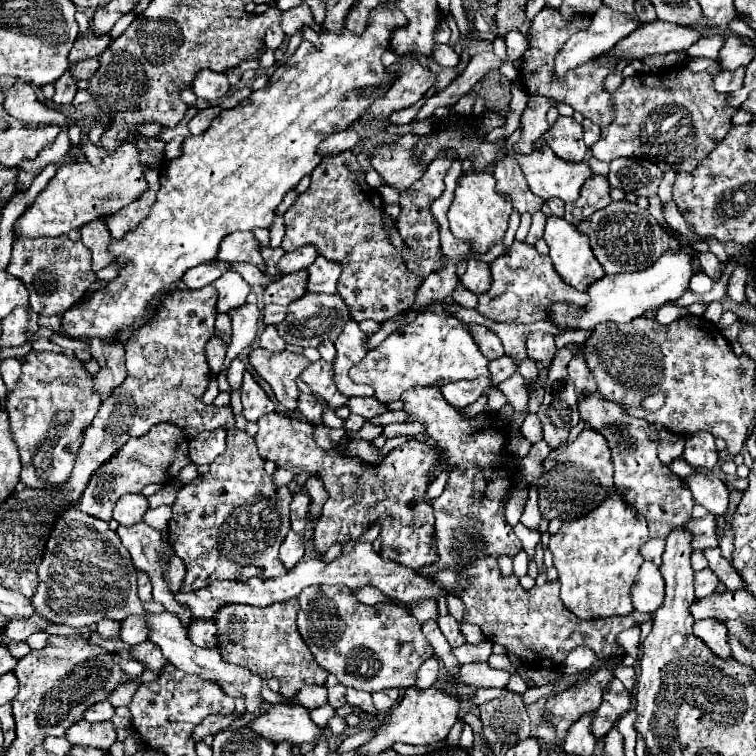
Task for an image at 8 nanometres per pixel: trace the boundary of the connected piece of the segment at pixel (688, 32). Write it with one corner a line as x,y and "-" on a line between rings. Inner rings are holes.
654,21
638,27
634,33
630,33
626,39
622,39
616,47
614,53
624,59
644,59
646,55
654,53
672,53
672,51
682,51
694,45
700,39
698,29
680,29
676,23
666,23
666,21

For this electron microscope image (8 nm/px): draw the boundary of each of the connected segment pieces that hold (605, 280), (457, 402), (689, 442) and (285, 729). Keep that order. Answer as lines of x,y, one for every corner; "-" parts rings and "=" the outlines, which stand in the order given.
680,247
680,251
664,251
658,261
654,261
654,265
650,265
648,269
636,271
636,273
618,273
618,275
604,275
602,279
594,281
588,287
588,295
590,295
590,303
586,307
572,307
566,303
556,303
552,305
550,313
552,313
552,323
556,327
564,329
594,329
596,323
604,323
604,321
616,321
616,323
630,323
638,317
642,317
646,311
656,311
658,307
662,307
664,303
676,301
680,299
690,285
692,275
698,273
698,267
692,265
694,253
686,251
684,247
=
462,379
458,383
448,383
442,387
442,395
446,397
446,401
454,407
466,407
470,403
474,403
488,387
492,387
490,379
=
698,431
686,437
686,449
682,455
688,465
700,469
712,469
718,461
718,451
714,445
714,437
706,431
=
286,703
272,705
268,713
254,717
248,727
272,743
290,739
292,743
300,745
306,741
318,741
322,737
320,727
310,719
306,707

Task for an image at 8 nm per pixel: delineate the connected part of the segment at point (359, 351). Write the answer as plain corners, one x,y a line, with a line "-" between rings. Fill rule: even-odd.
350,321
346,323
342,335
336,339
334,347
336,347
336,359
332,363
334,367
334,381
340,393
352,397
352,395
364,395
362,385
356,385
348,379
348,371
352,365
356,365
358,361
364,359
366,355
366,345
364,345
366,335
360,331
358,323

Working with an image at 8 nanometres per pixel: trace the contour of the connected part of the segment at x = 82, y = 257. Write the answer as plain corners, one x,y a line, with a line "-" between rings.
66,235
42,239
14,239
10,265
6,271
26,285
30,293
30,307
38,315
66,313
82,297
90,283
96,281
90,249
84,247
82,241
70,241

